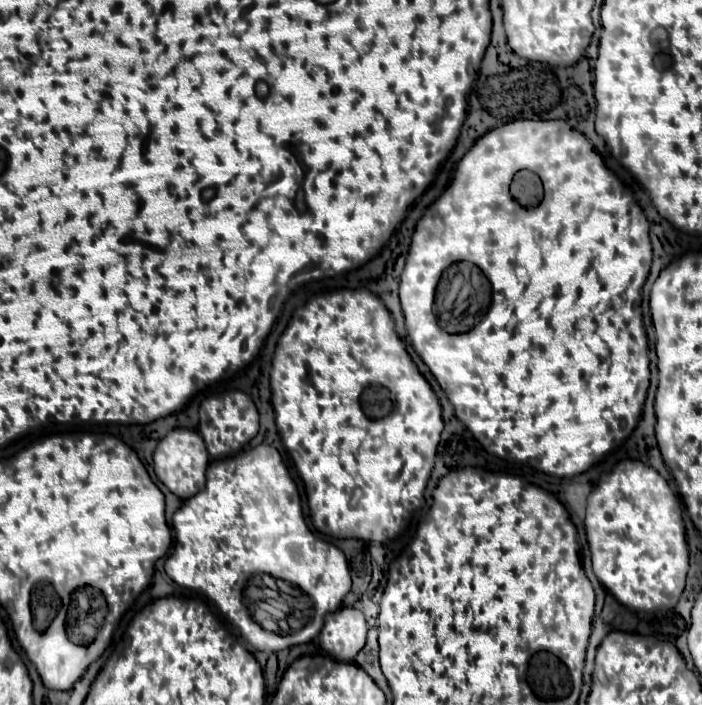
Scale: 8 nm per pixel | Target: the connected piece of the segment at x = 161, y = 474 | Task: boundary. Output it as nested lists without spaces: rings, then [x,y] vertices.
[[[172,429],[156,447],[154,451],[154,473],[158,479],[180,499],[188,499],[194,493],[202,491],[202,485],[206,483],[206,467],[208,467],[208,453],[206,445],[198,431],[192,429]]]

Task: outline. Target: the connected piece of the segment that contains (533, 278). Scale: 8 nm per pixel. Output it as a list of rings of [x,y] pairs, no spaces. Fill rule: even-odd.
[[[518,119],[500,127],[490,129],[482,135],[458,161],[454,177],[448,189],[426,209],[420,217],[410,251],[406,257],[406,265],[400,277],[400,303],[406,319],[406,331],[410,335],[414,351],[422,357],[428,365],[436,381],[440,383],[442,391],[454,405],[456,417],[472,431],[472,435],[480,441],[480,445],[502,459],[514,459],[528,463],[530,467],[558,475],[558,477],[574,477],[590,469],[604,453],[608,453],[616,443],[624,441],[636,427],[642,405],[646,399],[646,391],[650,385],[650,369],[648,369],[648,341],[646,331],[642,325],[642,297],[640,289],[648,277],[652,265],[652,247],[648,237],[648,219],[644,217],[640,205],[634,205],[634,195],[622,185],[622,181],[604,165],[602,157],[594,151],[592,143],[576,129],[566,125],[564,121],[532,121],[532,119]],[[528,169],[534,171],[544,185],[544,199],[536,207],[524,207],[512,199],[508,185],[516,171]],[[450,261],[474,261],[492,283],[492,302],[490,313],[474,327],[470,333],[450,334],[438,329],[437,317],[433,311],[435,289],[442,275],[442,269],[450,265]]]

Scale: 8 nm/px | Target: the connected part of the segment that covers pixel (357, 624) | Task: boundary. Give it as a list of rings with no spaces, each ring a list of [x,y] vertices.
[[[354,607],[328,613],[320,631],[320,647],[336,661],[354,661],[366,643],[366,619]]]

